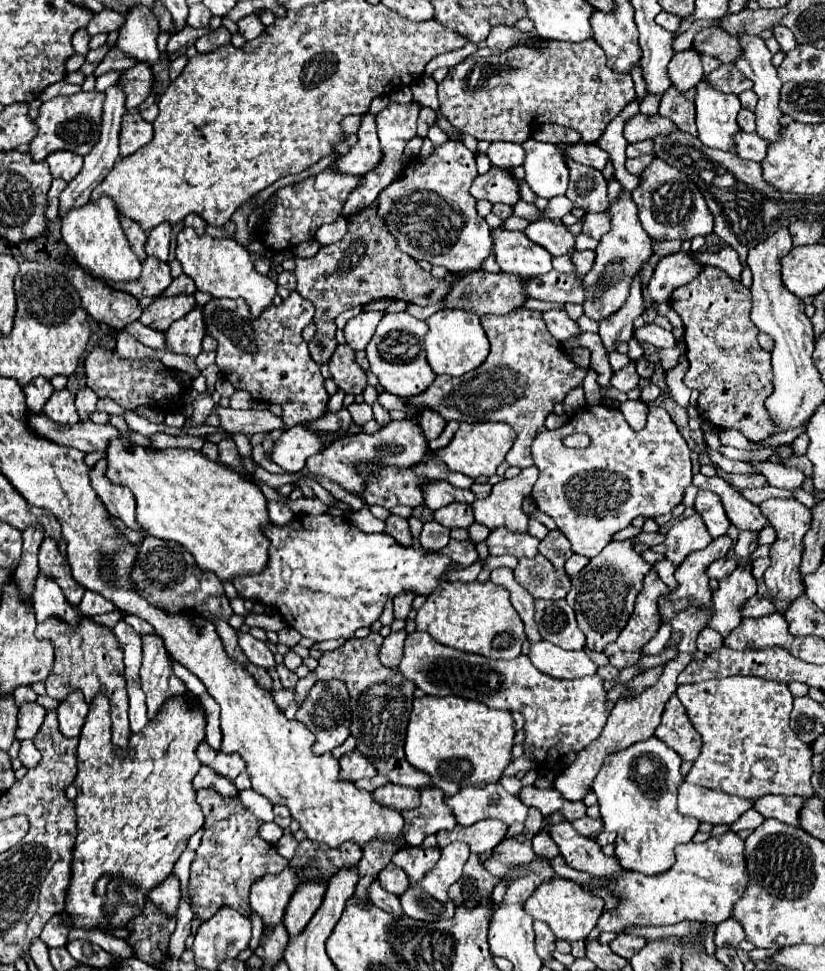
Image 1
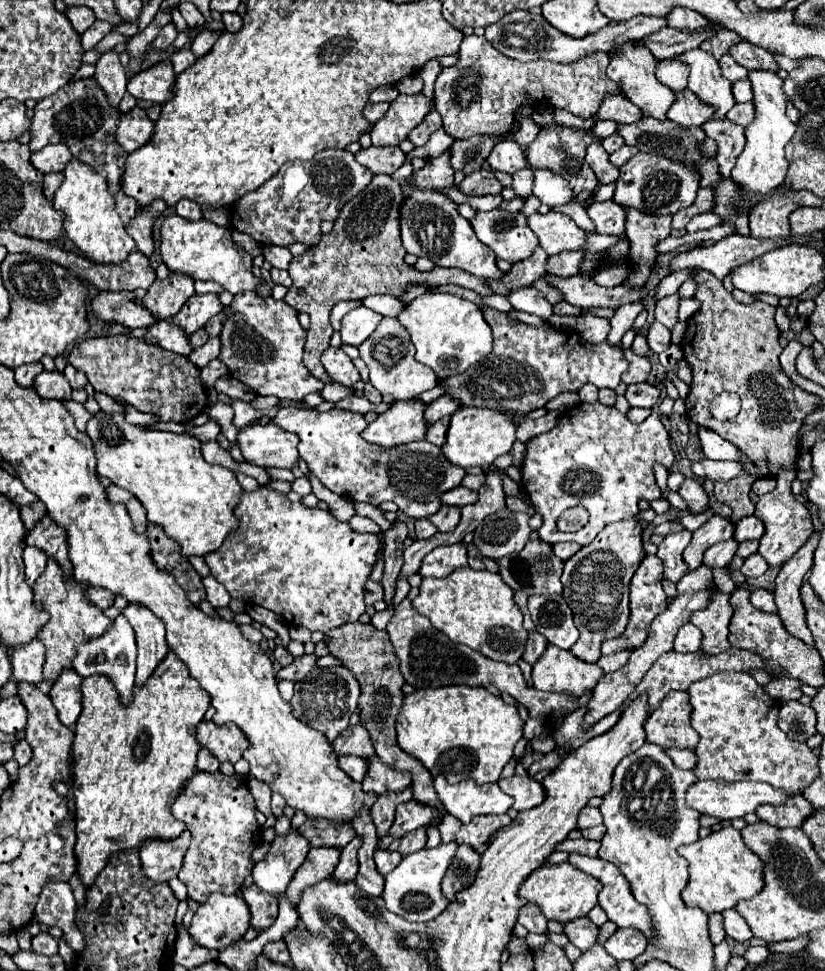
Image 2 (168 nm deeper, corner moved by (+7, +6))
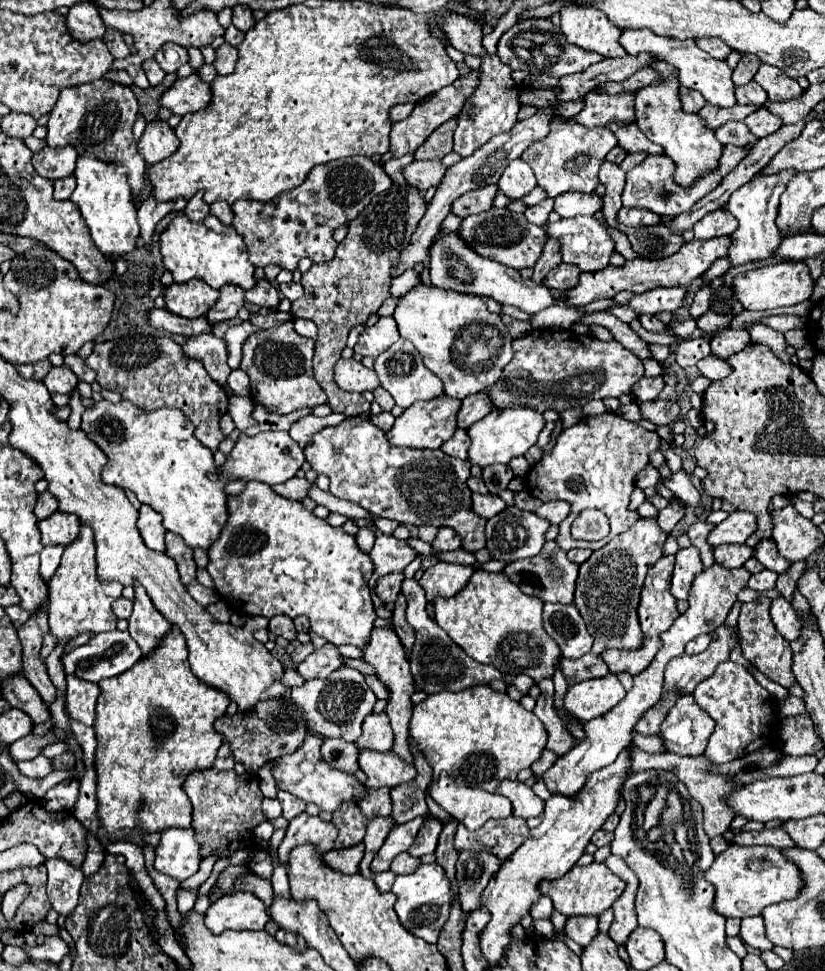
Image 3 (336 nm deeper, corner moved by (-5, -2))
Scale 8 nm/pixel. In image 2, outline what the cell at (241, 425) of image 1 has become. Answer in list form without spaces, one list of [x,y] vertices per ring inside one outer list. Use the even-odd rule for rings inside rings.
[[[280,408],[274,424],[300,436],[298,452],[308,464],[310,472],[332,492],[368,504],[382,504],[390,500],[410,518],[428,518],[442,506],[440,494],[460,486],[464,470],[450,464],[442,450],[426,440],[410,442],[398,448],[382,448],[362,440],[360,432],[368,426],[358,412],[334,408],[328,412],[314,412],[304,408]]]

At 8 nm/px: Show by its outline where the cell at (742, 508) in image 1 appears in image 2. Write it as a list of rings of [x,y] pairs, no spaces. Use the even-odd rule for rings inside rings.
[[[744,516],[734,524],[734,538],[738,542],[742,540],[752,540],[752,538],[762,538],[764,534],[764,524],[756,516]]]

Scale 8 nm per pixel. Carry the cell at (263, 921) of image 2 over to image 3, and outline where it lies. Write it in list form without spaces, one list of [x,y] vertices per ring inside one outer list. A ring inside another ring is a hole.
[[[248,872],[246,876],[242,876],[242,880],[236,880],[234,890],[246,890],[246,892],[252,892],[252,894],[256,894],[266,906],[272,904],[274,892],[272,892],[270,880],[260,878],[260,876],[254,874],[254,872]]]

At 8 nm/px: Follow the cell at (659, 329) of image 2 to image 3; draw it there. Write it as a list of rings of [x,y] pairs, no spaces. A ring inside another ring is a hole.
[[[698,338],[698,340],[682,340],[676,346],[676,362],[682,368],[692,368],[698,364],[698,360],[710,356],[710,340]]]

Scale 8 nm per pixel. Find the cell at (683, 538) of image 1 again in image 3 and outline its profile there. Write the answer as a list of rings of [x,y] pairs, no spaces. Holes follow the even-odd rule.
[[[694,546],[678,550],[676,552],[676,566],[672,572],[672,584],[670,584],[670,594],[676,600],[686,600],[690,592],[690,584],[698,572],[702,572],[702,560],[700,554]]]

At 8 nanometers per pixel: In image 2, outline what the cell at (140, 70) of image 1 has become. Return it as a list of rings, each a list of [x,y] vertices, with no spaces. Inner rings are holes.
[[[170,60],[158,62],[152,68],[146,68],[138,74],[134,74],[128,80],[128,92],[138,98],[152,104],[164,104],[172,96],[172,84],[174,84],[174,70]]]

